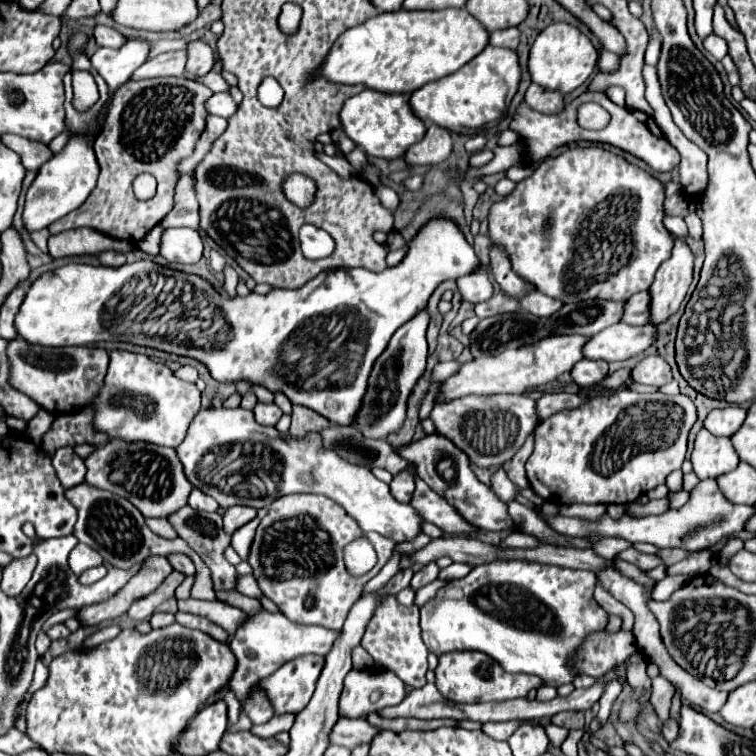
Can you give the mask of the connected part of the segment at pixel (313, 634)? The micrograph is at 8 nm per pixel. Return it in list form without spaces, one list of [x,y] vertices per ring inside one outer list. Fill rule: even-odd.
[[[261,611],[257,615],[249,615],[245,621],[245,627],[239,627],[233,635],[231,649],[237,657],[237,669],[233,673],[233,679],[229,681],[229,689],[235,691],[237,699],[245,699],[245,691],[249,691],[255,683],[269,677],[281,663],[299,657],[299,655],[327,655],[335,643],[335,639],[341,635],[341,631],[333,631],[327,627],[317,625],[301,625],[285,619],[283,613],[269,613]]]

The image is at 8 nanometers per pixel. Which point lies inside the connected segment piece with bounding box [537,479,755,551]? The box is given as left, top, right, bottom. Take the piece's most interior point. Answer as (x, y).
(707, 516)

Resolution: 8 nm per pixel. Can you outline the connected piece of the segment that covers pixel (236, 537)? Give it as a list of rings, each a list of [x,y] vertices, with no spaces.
[[[253,519],[253,521],[245,523],[241,529],[237,529],[233,533],[233,537],[231,537],[231,545],[233,545],[233,549],[239,553],[239,557],[243,561],[249,559],[249,551],[251,551],[251,543],[253,543],[257,527],[259,527],[259,519]]]

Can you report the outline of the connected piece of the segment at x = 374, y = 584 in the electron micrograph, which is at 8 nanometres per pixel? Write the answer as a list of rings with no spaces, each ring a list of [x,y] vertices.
[[[394,550],[391,558],[380,570],[377,576],[373,577],[365,584],[363,588],[363,593],[365,594],[373,593],[384,587],[388,583],[388,581],[392,578],[392,576],[394,576],[399,572],[400,558],[401,555],[396,550]]]

